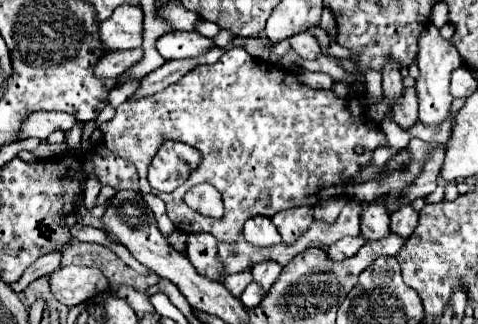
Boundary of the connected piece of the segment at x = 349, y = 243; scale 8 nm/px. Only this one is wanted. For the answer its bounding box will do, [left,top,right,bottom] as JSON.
[327,235,365,261]

